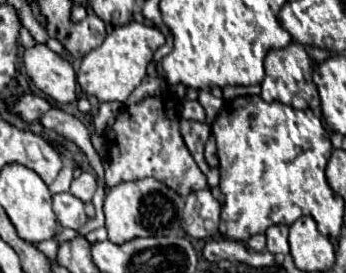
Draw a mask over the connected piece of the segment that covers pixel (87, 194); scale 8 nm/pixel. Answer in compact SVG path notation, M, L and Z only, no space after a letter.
M84 171L78 179L74 179L72 187L70 187L70 193L74 197L78 197L80 201L84 201L84 203L92 201L94 191L96 191L96 175L88 173L88 171Z

